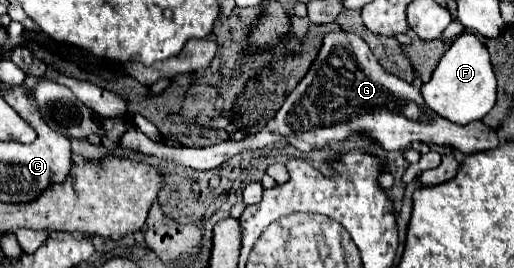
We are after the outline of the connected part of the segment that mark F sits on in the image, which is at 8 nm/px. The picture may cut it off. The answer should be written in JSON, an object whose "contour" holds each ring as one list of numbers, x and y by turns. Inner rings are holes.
{"contour":[[463,32,453,40,451,48,441,58,431,80,423,84,421,92,429,108,455,124,465,126,469,122,481,120,495,104,495,74,491,70,487,48,473,34]]}

